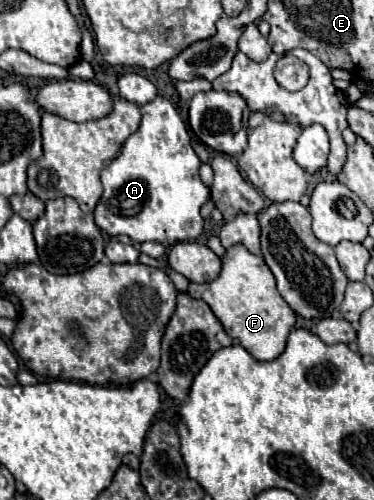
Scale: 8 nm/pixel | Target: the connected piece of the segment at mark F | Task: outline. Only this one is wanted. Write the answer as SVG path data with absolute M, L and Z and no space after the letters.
M244 246L228 248L220 276L206 284L190 284L188 294L204 300L234 342L244 346L256 360L276 360L284 352L296 314L278 294L276 278L262 256L250 254Z

